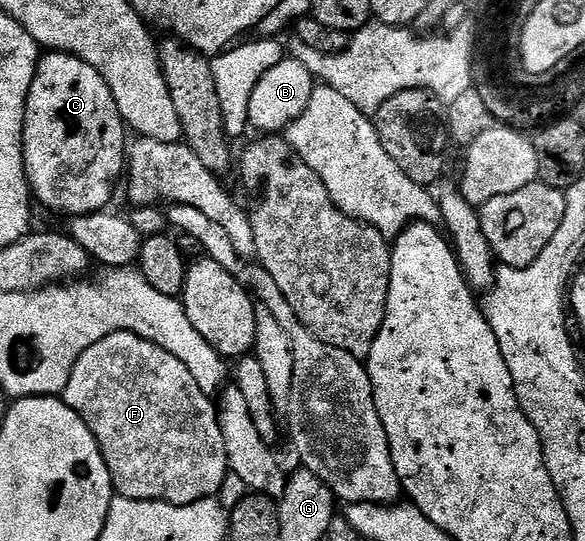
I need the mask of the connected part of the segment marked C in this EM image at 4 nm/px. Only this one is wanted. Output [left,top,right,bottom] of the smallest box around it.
[22,52,128,218]

